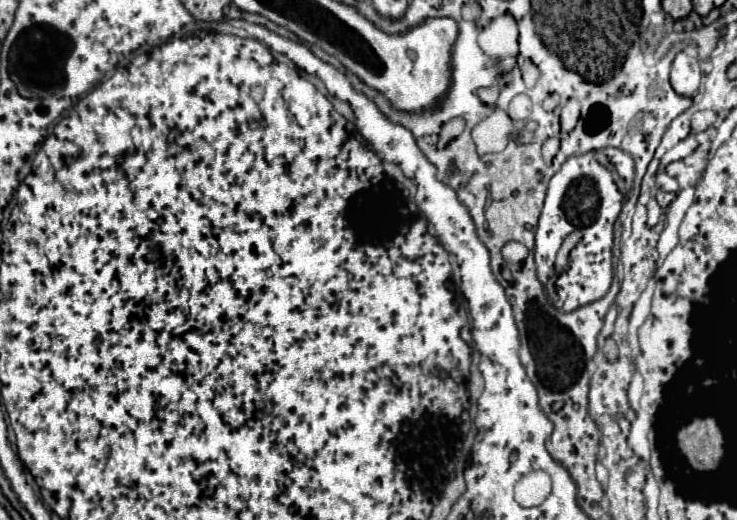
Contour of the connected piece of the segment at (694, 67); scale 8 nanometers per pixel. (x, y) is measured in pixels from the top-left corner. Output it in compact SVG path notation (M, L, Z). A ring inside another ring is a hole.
M679 52L671 66L671 86L677 94L695 98L699 92L701 82L701 70L699 60L693 56L687 56L685 52Z

